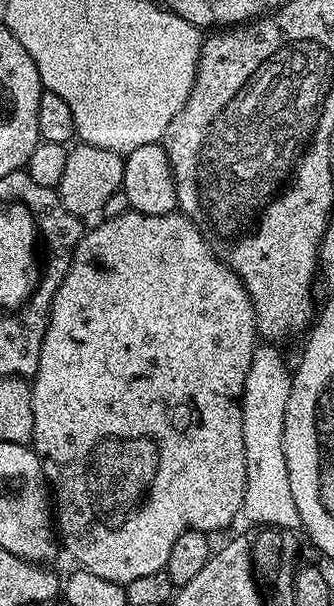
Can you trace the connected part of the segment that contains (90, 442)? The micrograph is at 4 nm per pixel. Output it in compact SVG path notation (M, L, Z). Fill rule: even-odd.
M129 211L125 215L109 217L100 220L100 222L96 229L88 228L84 232L79 246L71 254L71 266L51 304L51 314L47 320L45 339L41 343L41 359L37 363L37 371L30 382L31 398L33 399L33 448L39 457L43 476L47 479L49 493L53 498L53 521L57 526L57 537L62 548L63 545L67 548L68 555L75 560L74 564L78 568L93 571L93 575L101 575L101 579L109 579L113 583L125 587L131 580L166 570L169 551L173 551L173 543L177 543L177 539L181 539L181 535L186 529L195 529L198 533L214 535L218 529L225 528L235 516L237 518L240 516L245 499L245 439L241 435L241 403L245 391L245 375L249 375L251 370L253 351L257 344L257 330L255 327L255 308L250 295L247 294L247 288L239 280L238 275L226 263L219 260L215 250L208 245L207 240L203 237L203 232L182 213L176 211L169 215L145 215L144 213Z

